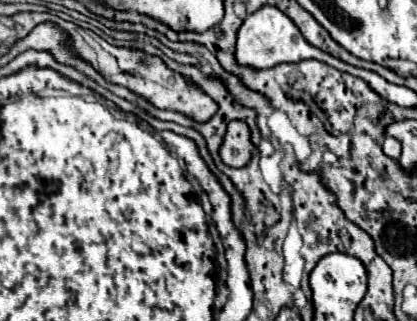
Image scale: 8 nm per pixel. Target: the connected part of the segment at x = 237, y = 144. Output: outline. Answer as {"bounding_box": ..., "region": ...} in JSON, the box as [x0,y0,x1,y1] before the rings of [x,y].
{"bounding_box":[219,121,253,167],"region":[[[242,121],[238,129],[227,129],[223,143],[219,147],[219,157],[229,167],[243,167],[251,159],[253,143],[247,124]]]}

